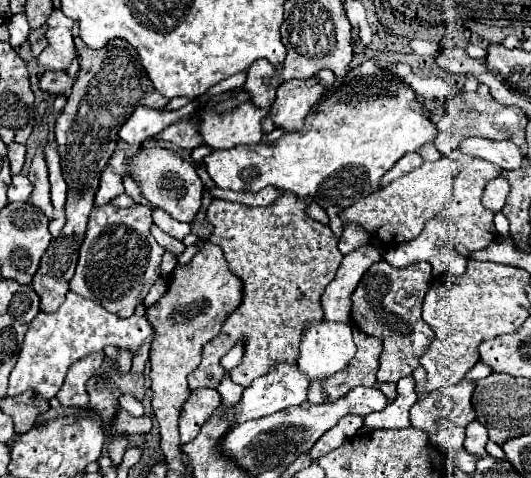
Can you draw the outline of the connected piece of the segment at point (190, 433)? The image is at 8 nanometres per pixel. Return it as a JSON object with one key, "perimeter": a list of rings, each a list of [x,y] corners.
{"perimeter":[[[196,389],[190,393],[190,399],[186,399],[180,411],[182,443],[190,443],[198,435],[202,423],[214,413],[214,407],[218,403],[220,403],[220,395],[216,389]]]}

